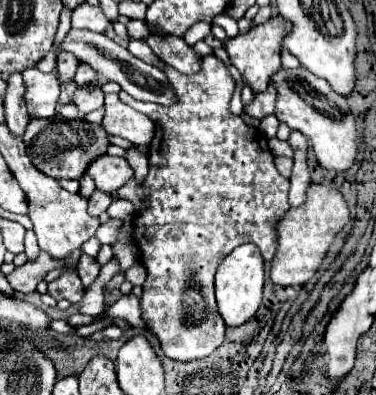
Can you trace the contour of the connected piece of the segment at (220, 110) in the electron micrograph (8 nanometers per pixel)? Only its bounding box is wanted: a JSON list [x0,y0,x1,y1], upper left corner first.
[117,56,291,362]

